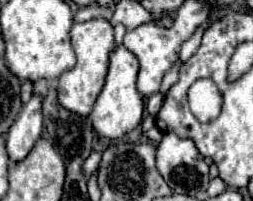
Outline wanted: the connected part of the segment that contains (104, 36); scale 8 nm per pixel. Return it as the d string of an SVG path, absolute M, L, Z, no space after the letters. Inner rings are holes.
M92 19L86 23L74 23L70 29L70 41L72 41L78 61L70 71L64 71L58 77L58 89L56 89L58 103L70 113L78 113L80 117L88 117L98 93L102 91L104 79L106 79L108 55L116 47L114 45L114 29L106 19Z

